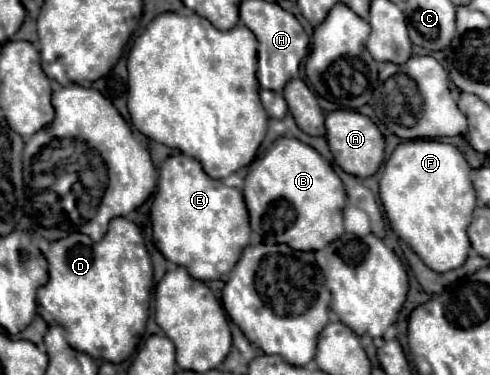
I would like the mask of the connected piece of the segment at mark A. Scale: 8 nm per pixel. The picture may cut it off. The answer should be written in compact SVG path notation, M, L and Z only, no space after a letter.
M332 111L326 115L326 141L334 155L336 165L340 165L346 173L356 177L370 177L378 171L384 161L384 137L380 129L358 111Z

